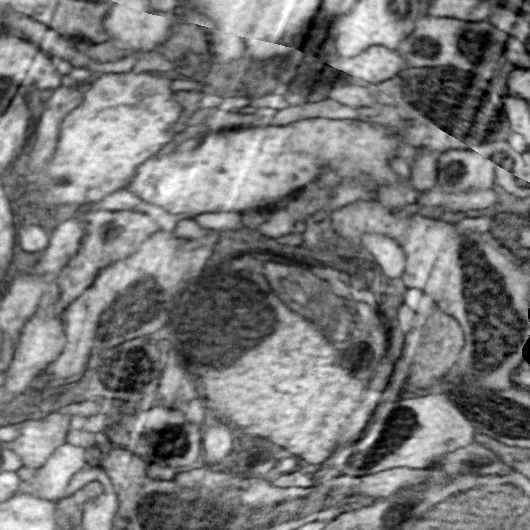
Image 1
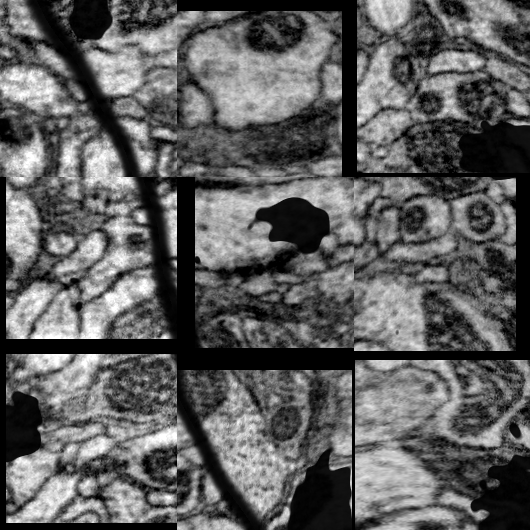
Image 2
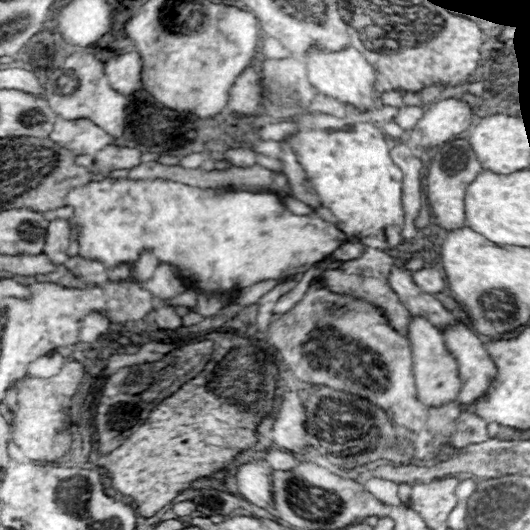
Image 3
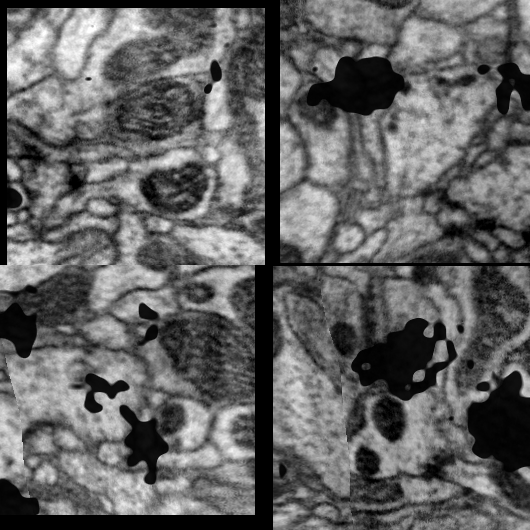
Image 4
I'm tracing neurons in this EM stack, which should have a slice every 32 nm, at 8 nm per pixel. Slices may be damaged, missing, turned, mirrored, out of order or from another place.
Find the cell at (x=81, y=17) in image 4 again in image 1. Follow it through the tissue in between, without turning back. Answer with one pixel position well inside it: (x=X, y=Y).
(x=44, y=340)

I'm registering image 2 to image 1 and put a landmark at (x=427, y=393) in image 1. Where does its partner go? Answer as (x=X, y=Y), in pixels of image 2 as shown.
(x=363, y=449)

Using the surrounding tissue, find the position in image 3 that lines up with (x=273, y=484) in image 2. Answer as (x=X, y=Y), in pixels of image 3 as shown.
(x=122, y=472)

